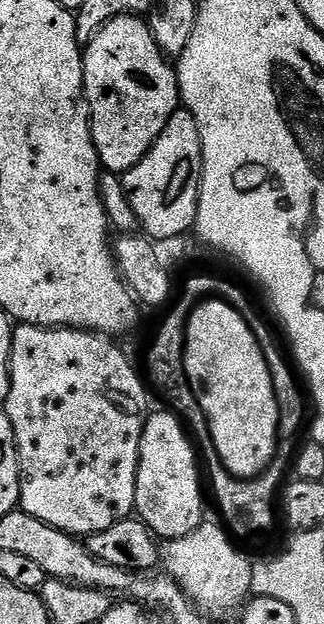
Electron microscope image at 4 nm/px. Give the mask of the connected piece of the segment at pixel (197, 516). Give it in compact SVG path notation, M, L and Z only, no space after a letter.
M164 410L158 415L157 412L150 414L145 420L143 437L139 441L135 511L158 540L168 541L187 537L187 533L201 526L206 515L205 503L201 500L203 475L199 470L198 452L187 431L181 428L182 420L172 410Z

